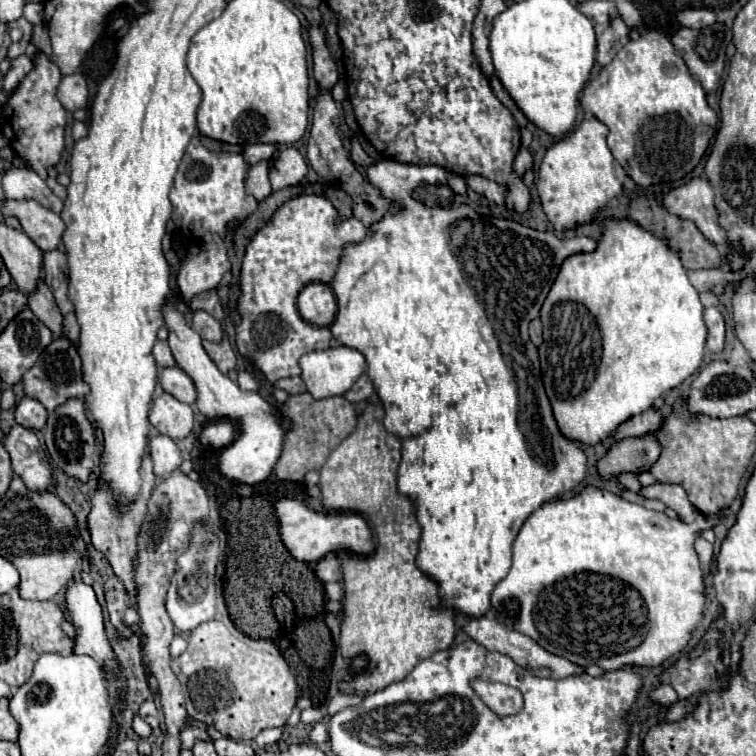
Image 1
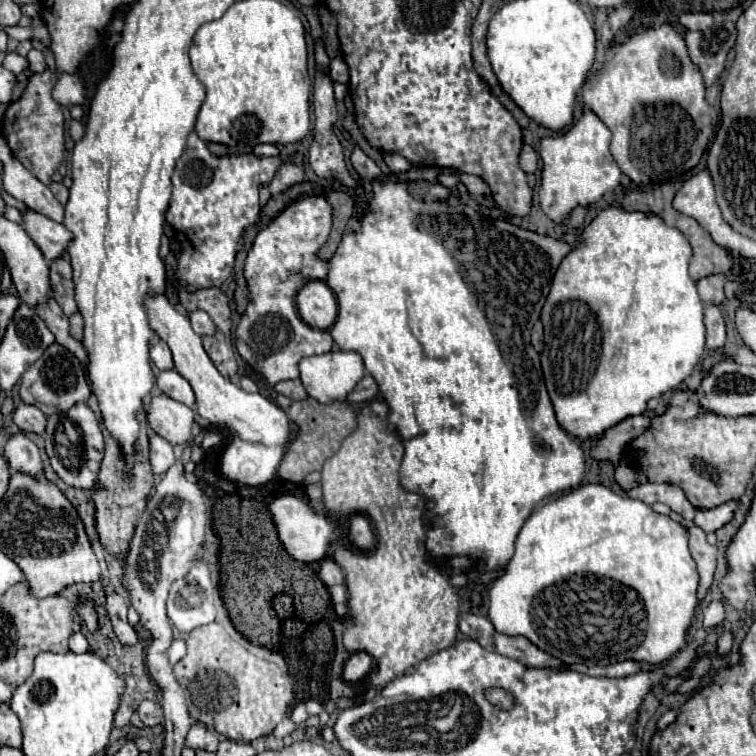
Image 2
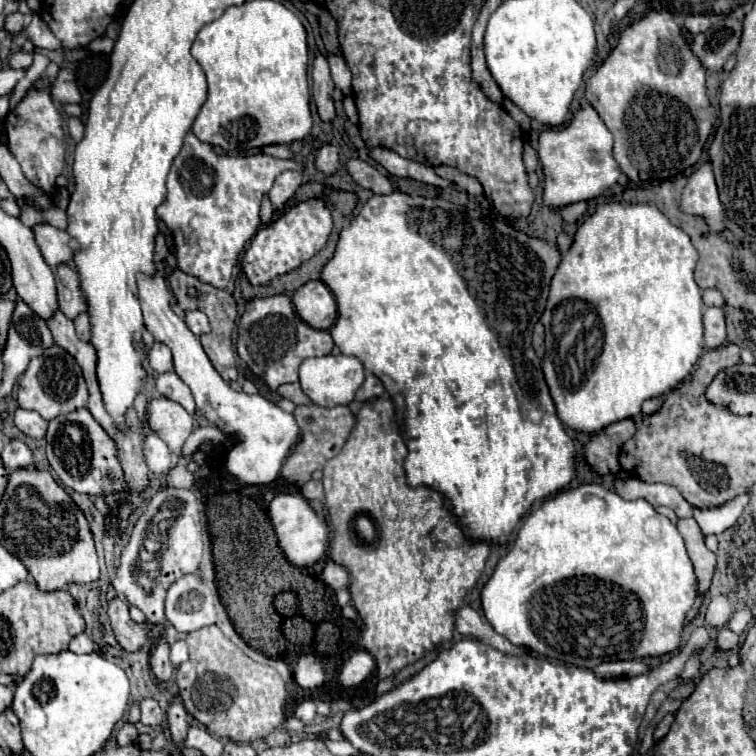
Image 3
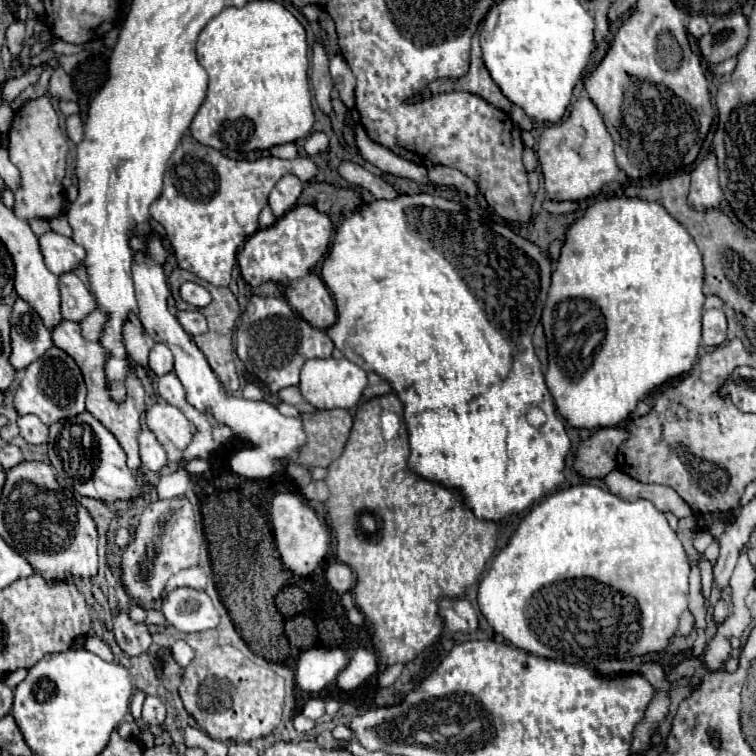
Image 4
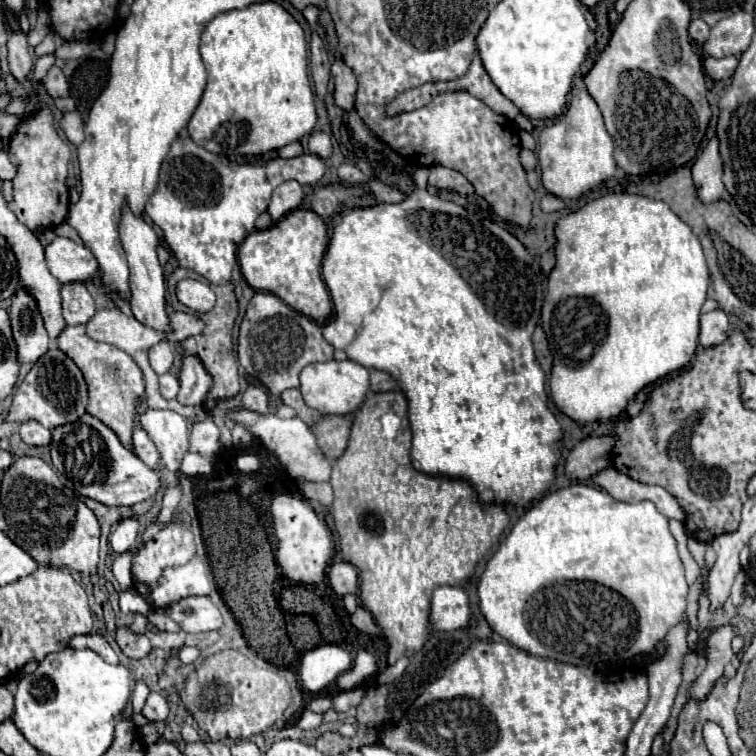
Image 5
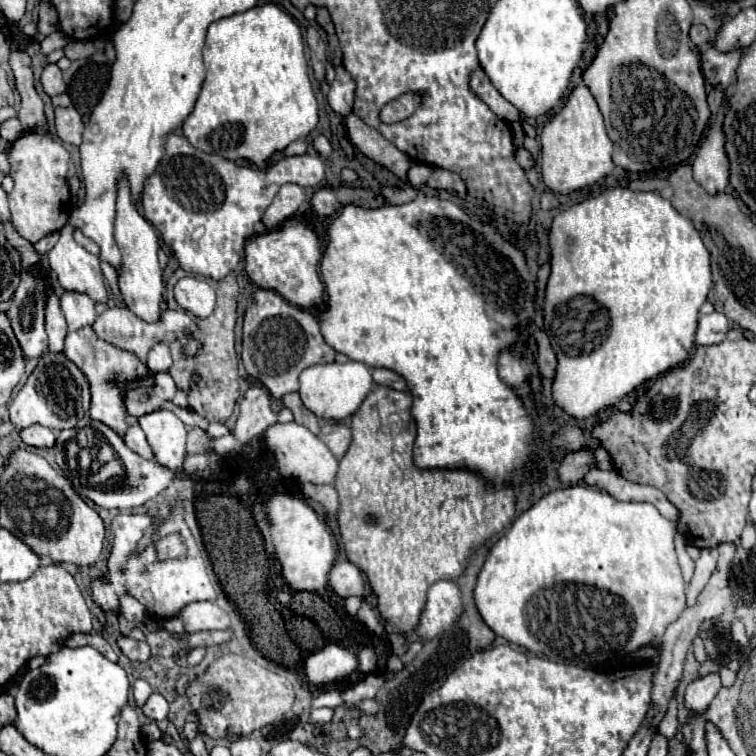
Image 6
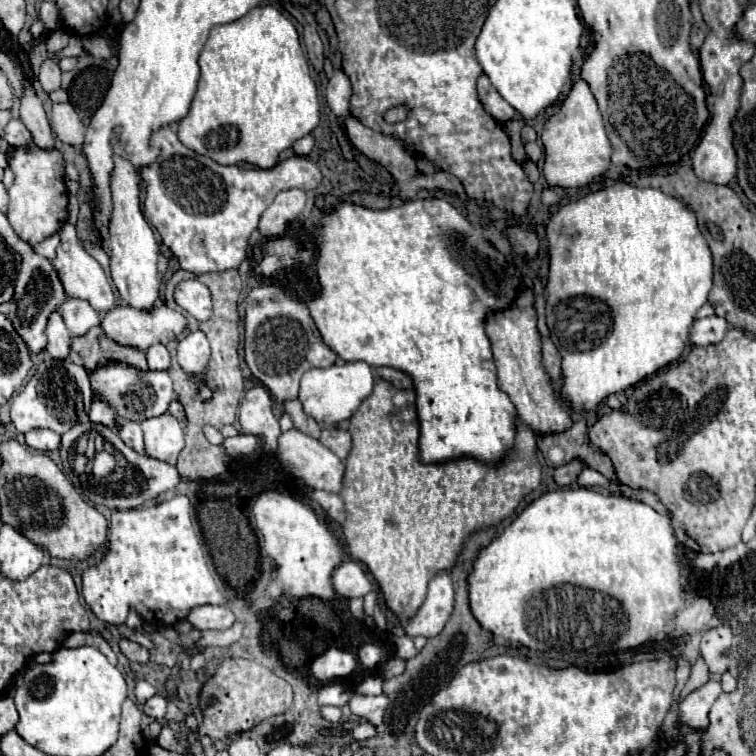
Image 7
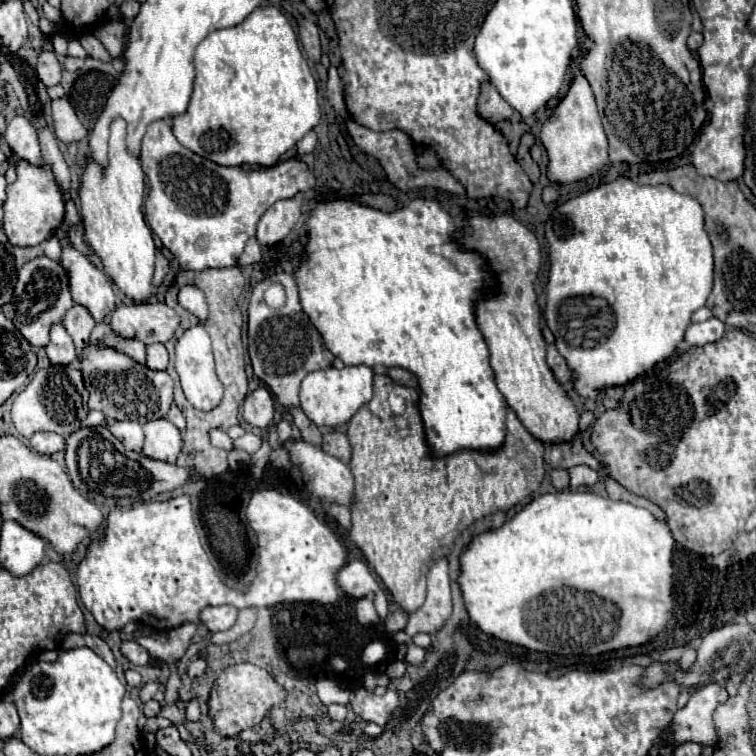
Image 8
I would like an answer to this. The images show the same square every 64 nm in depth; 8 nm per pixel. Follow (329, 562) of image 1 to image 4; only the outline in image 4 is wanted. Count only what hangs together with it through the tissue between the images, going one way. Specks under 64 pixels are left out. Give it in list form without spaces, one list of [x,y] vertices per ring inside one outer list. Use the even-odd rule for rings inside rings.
[[[330,562],[328,568],[326,568],[326,578],[328,578],[330,586],[332,586],[338,594],[350,592],[350,590],[354,588],[354,574],[352,574],[352,570],[350,570],[348,564]]]

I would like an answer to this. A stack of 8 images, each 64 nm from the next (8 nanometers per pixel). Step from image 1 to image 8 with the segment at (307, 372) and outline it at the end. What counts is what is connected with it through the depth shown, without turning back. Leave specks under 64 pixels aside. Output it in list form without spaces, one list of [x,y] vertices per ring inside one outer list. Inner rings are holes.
[[[360,364],[360,366],[344,366],[342,370],[338,368],[326,368],[318,372],[310,372],[302,380],[302,390],[300,390],[300,408],[304,414],[316,424],[316,426],[342,426],[346,424],[356,410],[366,404],[372,398],[372,368]]]

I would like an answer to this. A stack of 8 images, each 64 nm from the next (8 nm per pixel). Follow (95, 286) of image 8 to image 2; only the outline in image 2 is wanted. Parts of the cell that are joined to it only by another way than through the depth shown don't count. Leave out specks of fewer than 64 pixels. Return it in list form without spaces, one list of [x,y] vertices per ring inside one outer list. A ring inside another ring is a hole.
[[[28,210],[22,216],[22,220],[24,220],[26,232],[36,242],[36,246],[42,250],[42,254],[48,262],[58,260],[66,252],[68,244],[72,242],[72,232],[66,230],[64,224],[52,222],[50,218],[46,218],[38,212]]]

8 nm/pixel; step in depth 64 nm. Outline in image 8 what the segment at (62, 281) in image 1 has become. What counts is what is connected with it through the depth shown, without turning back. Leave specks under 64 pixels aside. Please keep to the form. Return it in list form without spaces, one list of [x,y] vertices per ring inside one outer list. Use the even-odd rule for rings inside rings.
[[[74,304],[74,308],[70,308],[62,320],[66,332],[72,336],[74,344],[76,344],[76,350],[82,350],[88,340],[90,340],[90,332],[94,328],[94,320],[90,316],[90,312],[80,306],[80,304]]]

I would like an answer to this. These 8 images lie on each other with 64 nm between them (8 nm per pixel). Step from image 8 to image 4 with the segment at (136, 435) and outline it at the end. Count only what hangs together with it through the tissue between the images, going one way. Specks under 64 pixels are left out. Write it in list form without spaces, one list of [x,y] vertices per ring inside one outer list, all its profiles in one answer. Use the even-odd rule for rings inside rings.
[[[142,426],[142,430],[140,430],[138,444],[140,444],[140,460],[142,460],[142,466],[146,470],[158,472],[166,464],[166,452],[158,444],[156,436],[146,426]]]

